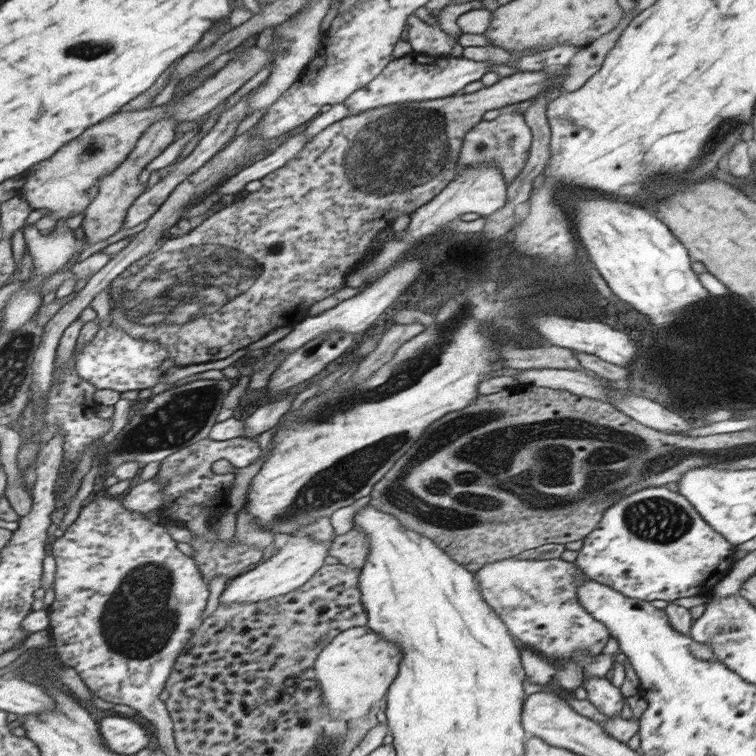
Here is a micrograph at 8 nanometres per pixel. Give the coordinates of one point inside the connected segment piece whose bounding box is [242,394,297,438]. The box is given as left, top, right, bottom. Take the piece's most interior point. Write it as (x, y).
(265, 417)

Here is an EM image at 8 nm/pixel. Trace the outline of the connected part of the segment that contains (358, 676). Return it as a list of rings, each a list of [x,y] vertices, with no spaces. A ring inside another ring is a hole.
[[[368,625],[356,626],[337,634],[316,658],[316,680],[324,694],[324,708],[329,720],[344,720],[353,723],[358,717],[369,714],[386,696],[392,681],[399,671],[404,656],[400,645],[380,637]]]

